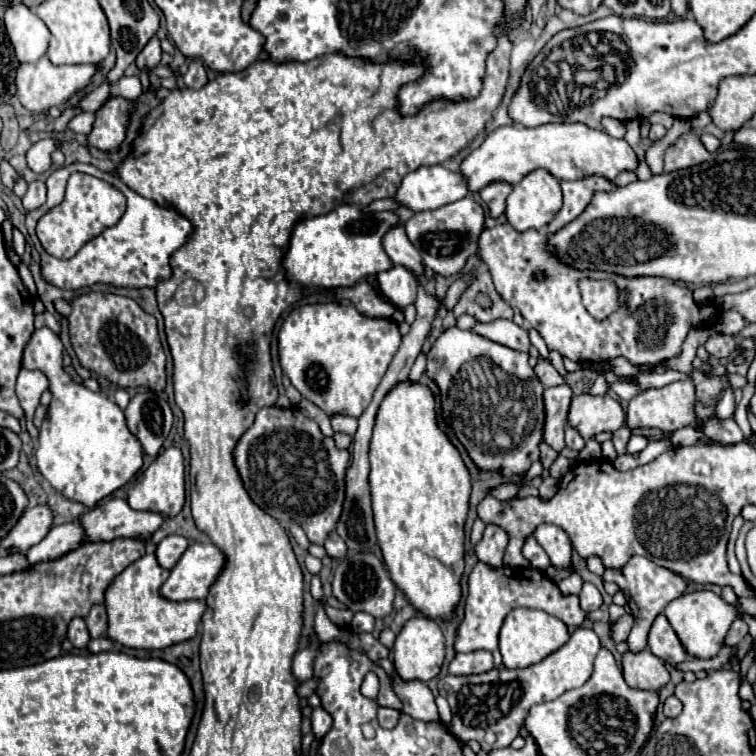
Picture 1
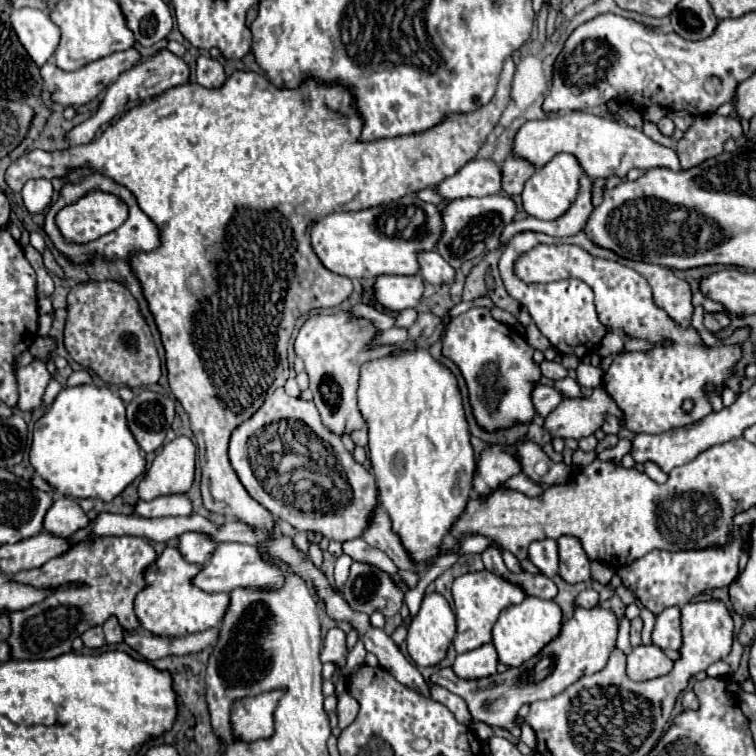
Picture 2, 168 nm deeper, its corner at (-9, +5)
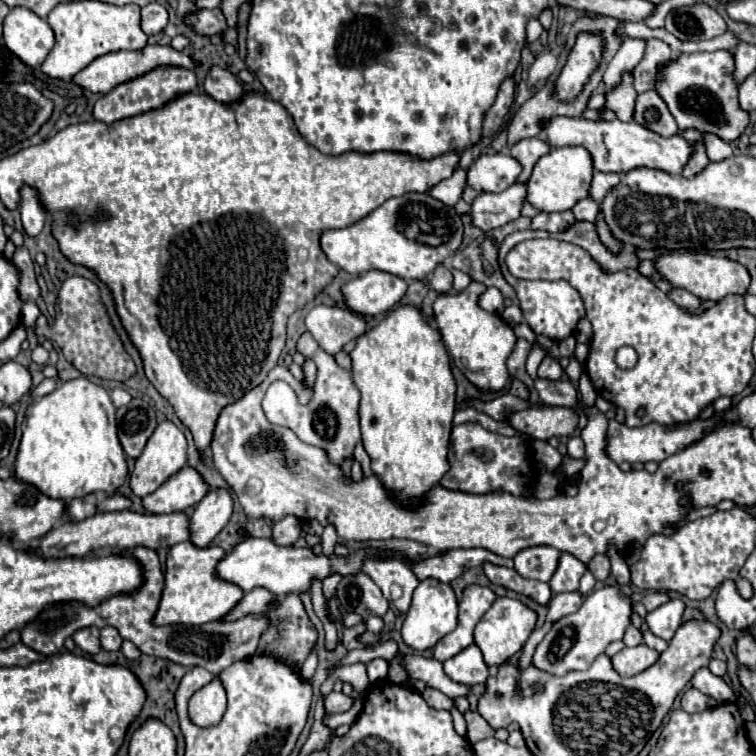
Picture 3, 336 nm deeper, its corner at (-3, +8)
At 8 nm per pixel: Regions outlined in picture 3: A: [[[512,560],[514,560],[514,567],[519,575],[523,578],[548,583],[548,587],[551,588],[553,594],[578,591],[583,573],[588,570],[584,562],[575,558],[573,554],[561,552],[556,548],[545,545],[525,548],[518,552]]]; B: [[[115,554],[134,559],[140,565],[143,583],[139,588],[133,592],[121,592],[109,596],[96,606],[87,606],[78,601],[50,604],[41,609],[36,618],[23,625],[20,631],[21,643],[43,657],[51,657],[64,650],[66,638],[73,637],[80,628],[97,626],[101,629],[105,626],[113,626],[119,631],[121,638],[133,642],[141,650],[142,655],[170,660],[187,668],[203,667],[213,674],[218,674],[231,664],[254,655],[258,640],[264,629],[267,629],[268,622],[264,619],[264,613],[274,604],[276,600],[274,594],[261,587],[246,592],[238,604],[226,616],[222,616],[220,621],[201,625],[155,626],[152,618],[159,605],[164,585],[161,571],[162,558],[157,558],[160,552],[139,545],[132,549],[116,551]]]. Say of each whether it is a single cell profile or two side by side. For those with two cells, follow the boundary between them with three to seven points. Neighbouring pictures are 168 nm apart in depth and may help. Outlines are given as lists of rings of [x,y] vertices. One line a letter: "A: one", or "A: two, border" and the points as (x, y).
A: two, border (562, 552), (557, 560), (556, 568), (548, 579), (548, 583)
B: two, border (263, 614), (245, 615), (234, 621), (220, 621)

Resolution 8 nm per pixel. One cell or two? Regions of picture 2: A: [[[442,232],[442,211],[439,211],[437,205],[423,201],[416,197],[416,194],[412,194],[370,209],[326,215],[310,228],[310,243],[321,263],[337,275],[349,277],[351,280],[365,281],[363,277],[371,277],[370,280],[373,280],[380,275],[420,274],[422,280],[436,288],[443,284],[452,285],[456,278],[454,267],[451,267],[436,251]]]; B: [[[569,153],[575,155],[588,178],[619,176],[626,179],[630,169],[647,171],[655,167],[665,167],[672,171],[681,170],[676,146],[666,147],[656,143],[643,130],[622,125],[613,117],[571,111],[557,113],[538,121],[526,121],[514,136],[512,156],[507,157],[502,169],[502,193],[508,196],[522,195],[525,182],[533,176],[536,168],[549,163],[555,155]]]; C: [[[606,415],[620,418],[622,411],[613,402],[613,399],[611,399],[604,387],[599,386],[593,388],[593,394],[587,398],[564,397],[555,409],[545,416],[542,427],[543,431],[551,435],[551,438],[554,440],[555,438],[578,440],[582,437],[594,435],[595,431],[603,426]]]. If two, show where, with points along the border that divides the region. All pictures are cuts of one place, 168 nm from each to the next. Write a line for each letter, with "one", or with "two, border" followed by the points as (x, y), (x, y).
A: two, border (435, 250), (422, 251), (417, 256), (420, 273)
B: two, border (512, 155), (526, 158), (536, 167)
C: one

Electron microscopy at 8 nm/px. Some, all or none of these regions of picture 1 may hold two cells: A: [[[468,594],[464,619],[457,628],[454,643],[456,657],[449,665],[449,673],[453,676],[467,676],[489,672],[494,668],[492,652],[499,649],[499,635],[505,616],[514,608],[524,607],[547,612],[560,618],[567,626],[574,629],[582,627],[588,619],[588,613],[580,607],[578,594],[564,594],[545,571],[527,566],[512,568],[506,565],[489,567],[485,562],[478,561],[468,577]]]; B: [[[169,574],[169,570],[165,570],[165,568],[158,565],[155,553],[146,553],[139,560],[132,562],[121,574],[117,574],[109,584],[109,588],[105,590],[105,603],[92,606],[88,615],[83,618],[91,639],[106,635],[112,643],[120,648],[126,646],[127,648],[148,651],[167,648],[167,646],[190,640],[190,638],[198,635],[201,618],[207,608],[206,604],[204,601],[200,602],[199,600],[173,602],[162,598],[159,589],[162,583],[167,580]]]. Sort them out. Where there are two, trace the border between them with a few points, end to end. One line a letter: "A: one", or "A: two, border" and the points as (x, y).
A: two, border (491, 652), (488, 649), (475, 649), (473, 651), (457, 653)
B: two, border (105, 603), (106, 619), (105, 634)

